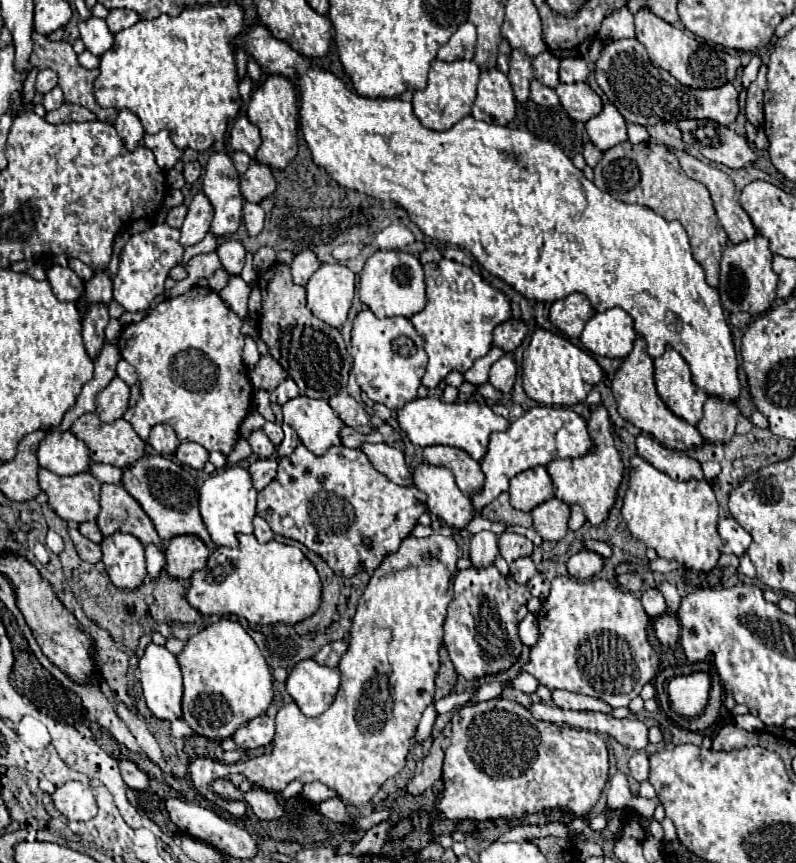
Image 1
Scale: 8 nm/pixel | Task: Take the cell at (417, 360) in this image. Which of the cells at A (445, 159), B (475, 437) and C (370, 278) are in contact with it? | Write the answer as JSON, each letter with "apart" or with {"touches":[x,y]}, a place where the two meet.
{"A":"apart","B":{"touches":[406,403]},"C":{"touches":[384,317]}}

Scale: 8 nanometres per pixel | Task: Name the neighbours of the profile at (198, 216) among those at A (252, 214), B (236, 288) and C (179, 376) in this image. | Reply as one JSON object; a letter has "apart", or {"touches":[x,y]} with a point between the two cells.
{"A":"apart","B":"apart","C":"apart"}

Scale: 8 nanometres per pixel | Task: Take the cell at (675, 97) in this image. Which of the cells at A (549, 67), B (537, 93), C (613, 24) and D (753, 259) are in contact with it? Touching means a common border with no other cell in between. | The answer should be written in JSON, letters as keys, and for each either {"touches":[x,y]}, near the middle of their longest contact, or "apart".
{"A":"apart","B":"apart","C":{"touches":[620,38]},"D":"apart"}

